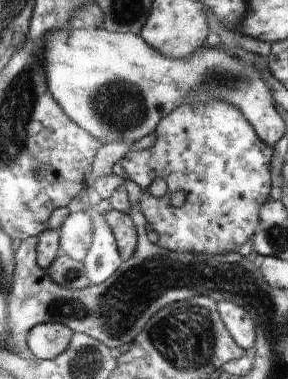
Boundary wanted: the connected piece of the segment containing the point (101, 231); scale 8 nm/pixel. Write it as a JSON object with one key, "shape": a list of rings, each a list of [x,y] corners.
{"shape":[[[93,207],[86,212],[95,217],[98,233],[95,234],[95,243],[91,247],[90,254],[83,261],[86,264],[92,285],[101,285],[111,279],[126,261],[123,259],[118,239],[105,219],[105,214],[99,213]]]}

